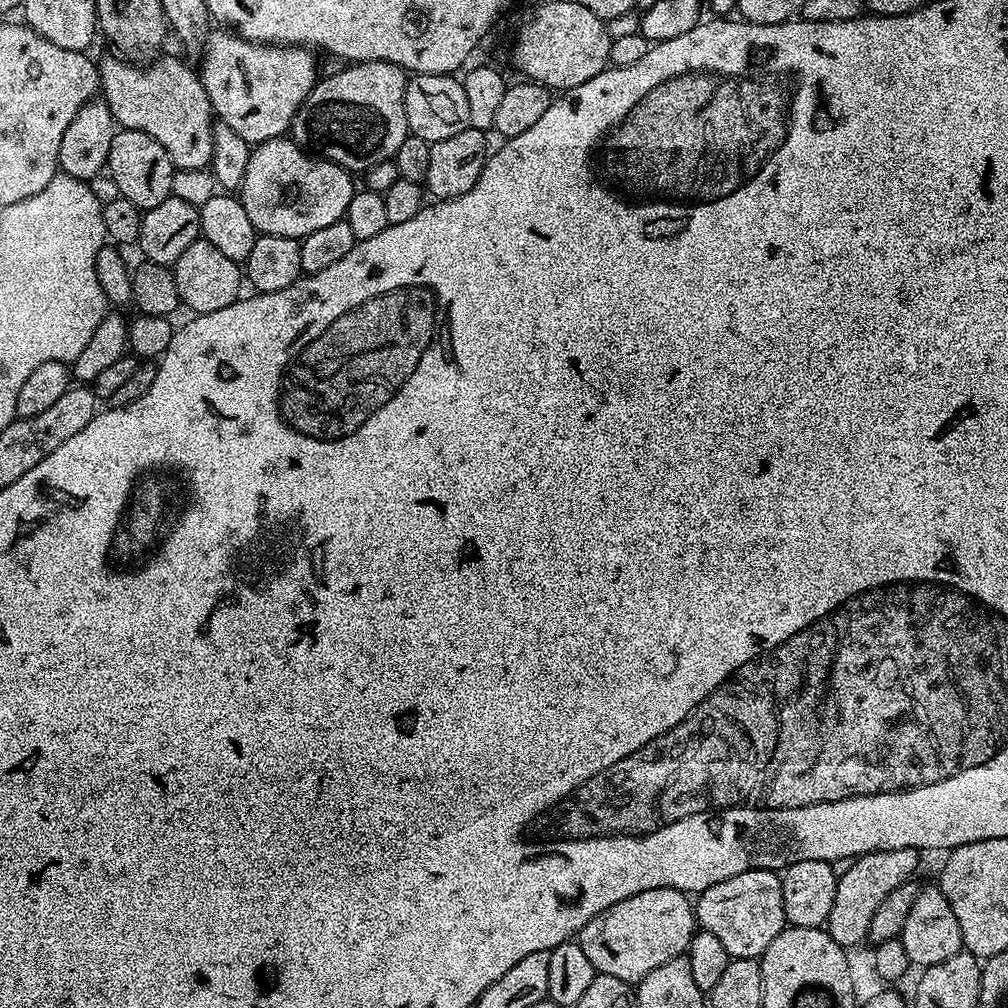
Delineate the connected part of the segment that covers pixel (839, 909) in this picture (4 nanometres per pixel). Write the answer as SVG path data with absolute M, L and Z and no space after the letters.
M915 848L902 850L878 850L867 852L864 856L857 856L847 865L845 872L839 873L834 894L834 906L830 906L830 914L826 921L826 930L834 942L845 950L852 950L855 944L868 940L870 922L878 906L898 886L909 883L920 864L921 853Z

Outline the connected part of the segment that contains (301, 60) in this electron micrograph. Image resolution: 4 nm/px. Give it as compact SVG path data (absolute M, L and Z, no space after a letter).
M220 30L217 36L216 33L209 35L202 59L199 61L201 64L198 64L198 75L210 98L215 119L230 126L234 134L246 138L246 142L253 146L267 140L281 139L291 129L296 111L311 94L312 87L317 82L316 60L310 53L312 52L304 46L256 44L253 40L244 40L228 30Z

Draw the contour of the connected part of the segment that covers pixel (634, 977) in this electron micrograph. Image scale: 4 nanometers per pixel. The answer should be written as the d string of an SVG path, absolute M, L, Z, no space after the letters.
M659 888L634 894L610 906L610 910L602 910L602 914L586 922L584 929L578 933L578 942L582 946L582 954L590 958L590 966L594 966L597 973L610 974L610 978L622 978L622 982L635 986L642 978L646 978L646 974L650 974L650 970L658 970L662 962L685 955L697 931L693 901L677 888Z

